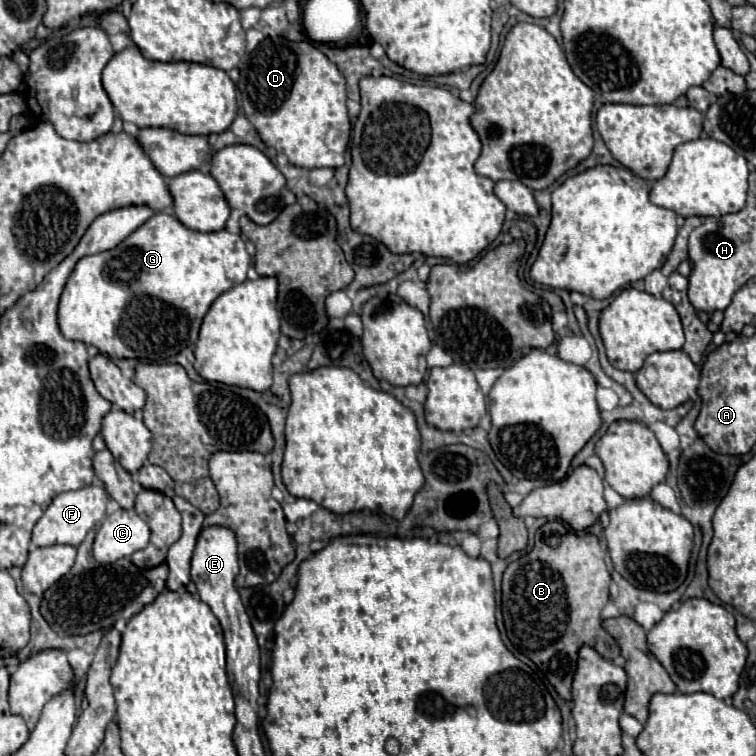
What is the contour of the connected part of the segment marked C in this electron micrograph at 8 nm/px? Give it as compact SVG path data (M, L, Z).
M133 509L107 515L95 535L93 557L101 565L129 557L149 543L149 527Z

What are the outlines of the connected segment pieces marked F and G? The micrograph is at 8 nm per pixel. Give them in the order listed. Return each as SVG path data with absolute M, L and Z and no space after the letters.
M87 485L77 491L59 493L49 509L43 513L43 517L37 521L33 529L33 545L35 547L49 547L49 545L73 545L77 547L87 531L101 523L101 519L107 515L107 493L101 485Z
M155 213L115 249L79 259L61 295L59 329L67 339L95 345L109 357L169 359L187 347L187 343L197 341L207 309L223 291L247 279L249 261L241 235L233 235L225 229L199 233L187 229L171 214Z

